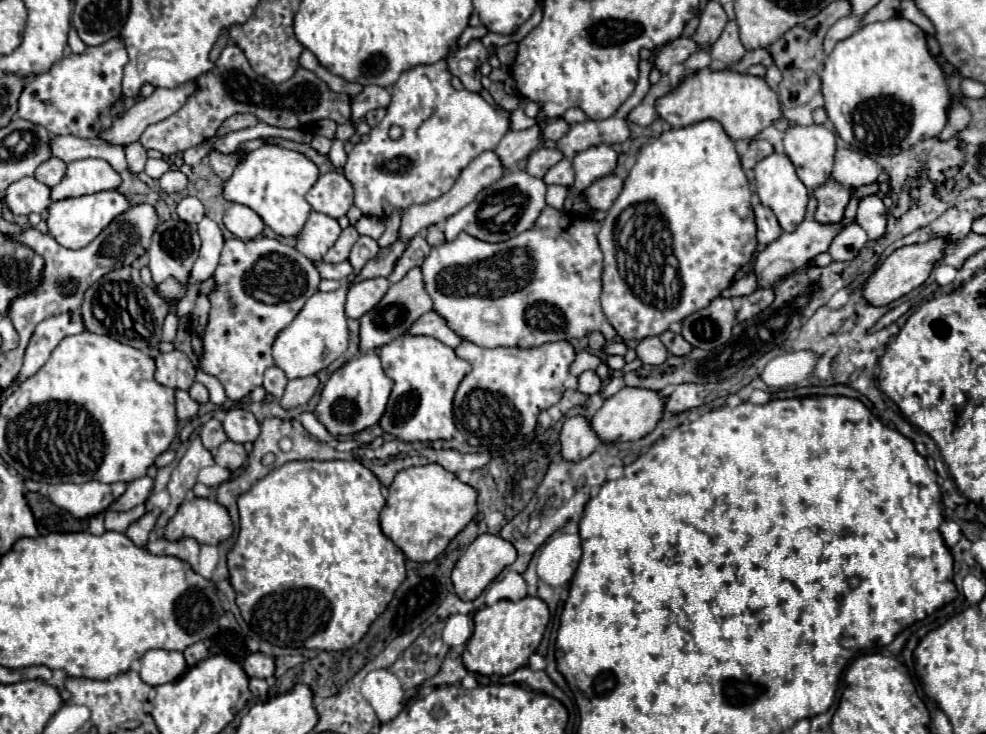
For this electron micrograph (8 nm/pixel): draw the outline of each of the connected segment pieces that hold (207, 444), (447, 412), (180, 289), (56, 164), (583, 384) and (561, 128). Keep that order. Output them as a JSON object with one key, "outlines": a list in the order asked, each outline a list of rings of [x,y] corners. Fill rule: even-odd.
{"outlines":[[[[212,418],[212,420],[208,420],[208,422],[202,426],[200,438],[202,438],[204,448],[208,448],[210,452],[216,450],[222,442],[228,440],[228,436],[226,436],[226,432],[224,432],[224,428],[222,428],[222,424],[220,424],[218,418]]],[[[400,336],[380,350],[382,368],[394,380],[386,412],[380,418],[380,428],[402,442],[434,442],[450,440],[456,434],[452,402],[456,388],[472,366],[456,358],[454,350],[430,336]]],[[[166,280],[164,284],[160,284],[160,288],[154,288],[158,296],[166,298],[166,300],[180,300],[186,292],[186,286],[176,284],[176,280]]],[[[52,158],[52,160],[48,160],[48,162],[44,162],[44,164],[40,164],[38,168],[36,168],[36,178],[42,182],[42,184],[46,184],[46,186],[56,186],[60,180],[62,180],[62,176],[64,176],[64,172],[66,172],[66,164],[60,160],[60,158]]],[[[588,370],[578,376],[578,392],[582,394],[594,394],[602,388],[602,380],[596,376],[596,372]]],[[[556,118],[556,120],[542,126],[542,138],[556,142],[560,136],[564,136],[568,132],[568,128],[570,126],[564,122],[564,118]]]]}

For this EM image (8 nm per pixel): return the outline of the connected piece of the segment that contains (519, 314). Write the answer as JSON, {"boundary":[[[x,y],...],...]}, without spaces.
{"boundary":[[[546,206],[534,228],[500,244],[484,244],[472,236],[460,234],[454,242],[432,248],[422,264],[422,276],[428,296],[434,302],[434,312],[468,342],[484,348],[496,346],[540,346],[546,342],[582,338],[586,332],[598,330],[612,340],[616,330],[608,324],[600,308],[602,292],[602,252],[598,248],[600,222],[566,216],[560,210]]]}

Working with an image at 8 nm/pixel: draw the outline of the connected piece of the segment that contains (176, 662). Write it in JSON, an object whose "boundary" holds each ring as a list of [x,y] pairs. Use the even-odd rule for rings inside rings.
{"boundary":[[[150,650],[140,658],[140,678],[150,686],[160,686],[178,680],[186,672],[186,660],[176,650]]]}

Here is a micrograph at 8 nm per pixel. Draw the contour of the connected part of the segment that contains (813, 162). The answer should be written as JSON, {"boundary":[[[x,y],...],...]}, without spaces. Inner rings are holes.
{"boundary":[[[792,126],[784,134],[784,152],[796,166],[798,178],[804,182],[806,188],[820,188],[828,182],[834,168],[834,156],[836,156],[836,138],[834,132],[830,132],[826,126]]]}

